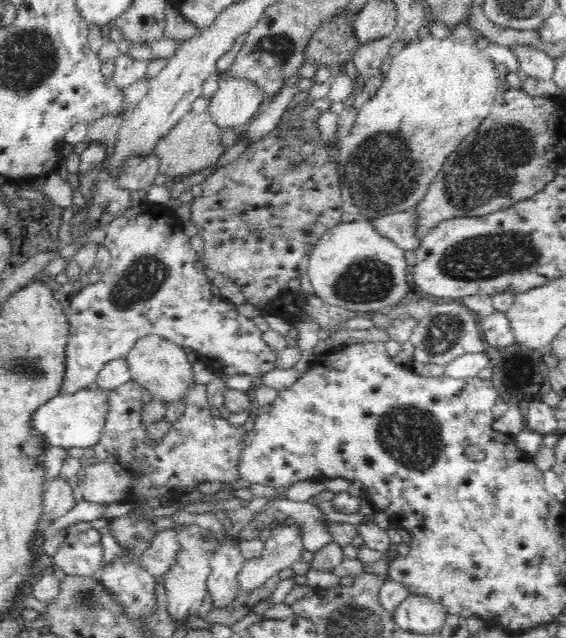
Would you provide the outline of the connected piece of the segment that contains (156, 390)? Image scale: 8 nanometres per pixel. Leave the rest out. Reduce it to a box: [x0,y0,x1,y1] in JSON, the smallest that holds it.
[126,336,197,407]

